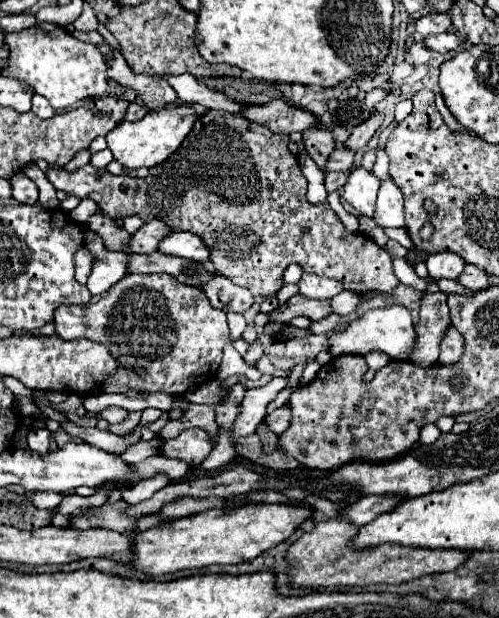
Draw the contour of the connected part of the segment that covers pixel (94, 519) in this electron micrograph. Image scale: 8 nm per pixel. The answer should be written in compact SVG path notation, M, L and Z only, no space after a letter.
M125 500L107 502L107 504L99 506L93 512L93 516L83 516L83 514L73 516L71 522L69 522L69 526L71 528L79 528L79 530L101 526L101 528L115 530L119 534L131 536L133 534L133 528L135 528L135 522L139 522L145 516L129 516L127 514L127 508L129 508L129 504Z

